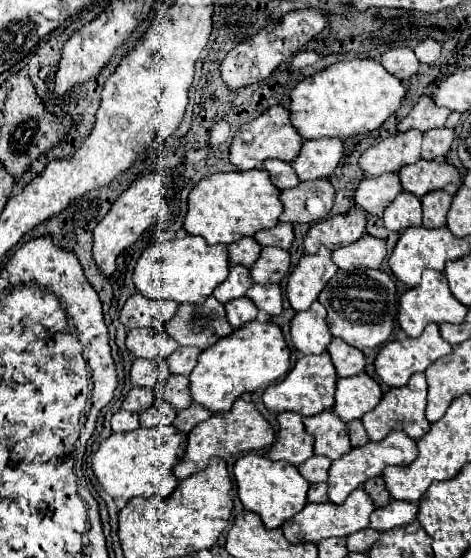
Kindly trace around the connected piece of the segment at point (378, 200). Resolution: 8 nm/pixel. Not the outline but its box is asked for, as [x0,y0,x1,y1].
[354,172,402,216]

